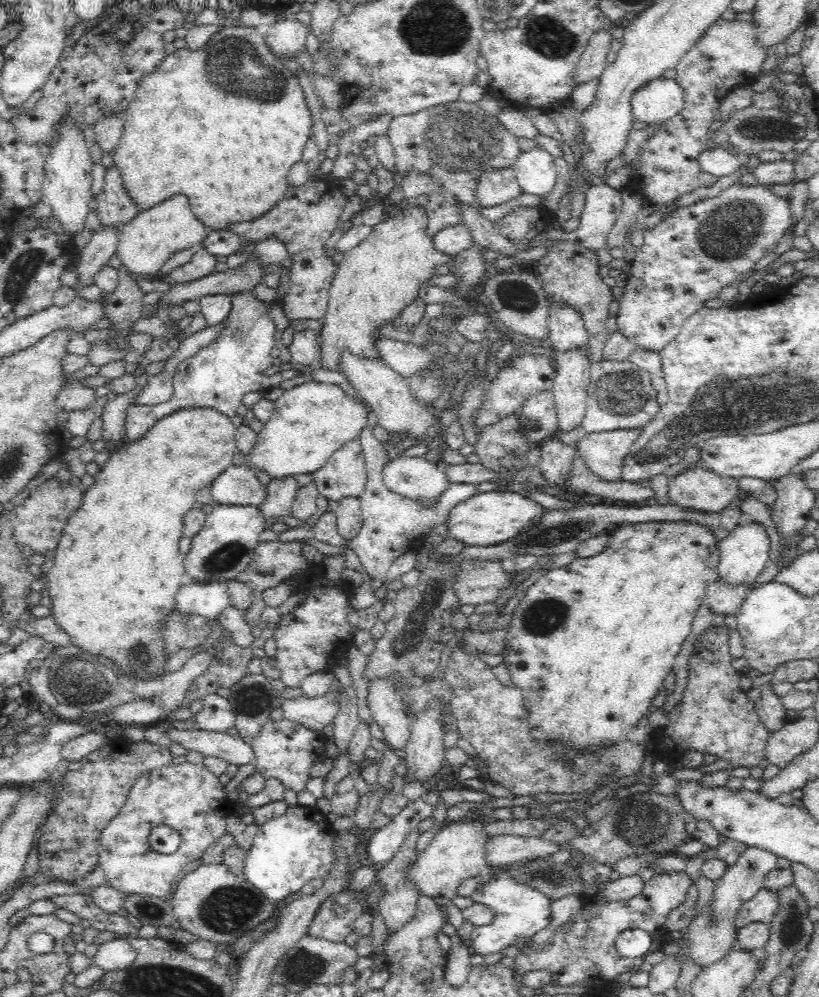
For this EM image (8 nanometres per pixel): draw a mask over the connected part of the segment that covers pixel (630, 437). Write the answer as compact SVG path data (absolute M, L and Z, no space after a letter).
M638 427L630 430L583 433L583 437L575 444L576 451L594 477L608 483L617 483L622 481L621 474L626 455L641 429Z

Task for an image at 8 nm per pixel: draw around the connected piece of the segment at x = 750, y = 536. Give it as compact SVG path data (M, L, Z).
M745 518L726 538L718 543L720 560L718 563L718 576L728 584L752 584L756 576L764 570L769 559L771 549L770 537L762 523Z

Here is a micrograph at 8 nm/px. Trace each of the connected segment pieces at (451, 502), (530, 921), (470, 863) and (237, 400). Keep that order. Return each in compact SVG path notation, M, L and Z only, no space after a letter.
M370 410L369 422L358 436L365 458L367 481L363 493L359 496L363 525L359 533L349 542L348 548L358 555L371 578L380 582L380 580L385 580L386 572L390 570L391 564L397 558L409 551L418 551L426 534L429 534L440 524L445 524L448 512L460 502L478 494L479 489L473 484L448 483L444 492L430 504L423 504L417 498L408 500L407 497L392 492L382 482L381 470L388 460L384 447L380 445L378 438L372 435L372 428L377 424L378 417Z
M498 867L495 870L495 879L480 886L471 896L475 903L484 904L497 914L489 925L477 926L472 931L472 950L476 954L496 954L509 946L520 946L536 932L544 930L551 920L551 901L544 894L515 882Z
M487 820L470 822L454 822L436 834L434 841L421 854L409 868L407 878L418 887L421 895L434 900L438 907L447 909L447 905L455 898L458 888L464 880L478 876L488 869L487 850L485 844L492 842L496 835L487 835L485 826Z
M250 291L230 296L229 316L220 325L223 330L218 337L197 354L183 360L172 378L172 396L167 402L151 405L130 405L126 412L124 427L125 443L138 440L148 428L152 428L164 416L172 415L182 408L210 408L228 417L236 417L239 405L249 392L267 392L280 386L296 372L272 371L272 349L276 346L277 326L270 317L270 304L258 300Z

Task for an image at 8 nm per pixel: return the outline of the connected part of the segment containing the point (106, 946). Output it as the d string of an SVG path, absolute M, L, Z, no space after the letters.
M112 939L98 947L92 963L99 966L102 972L124 970L137 956L137 950L127 939Z

